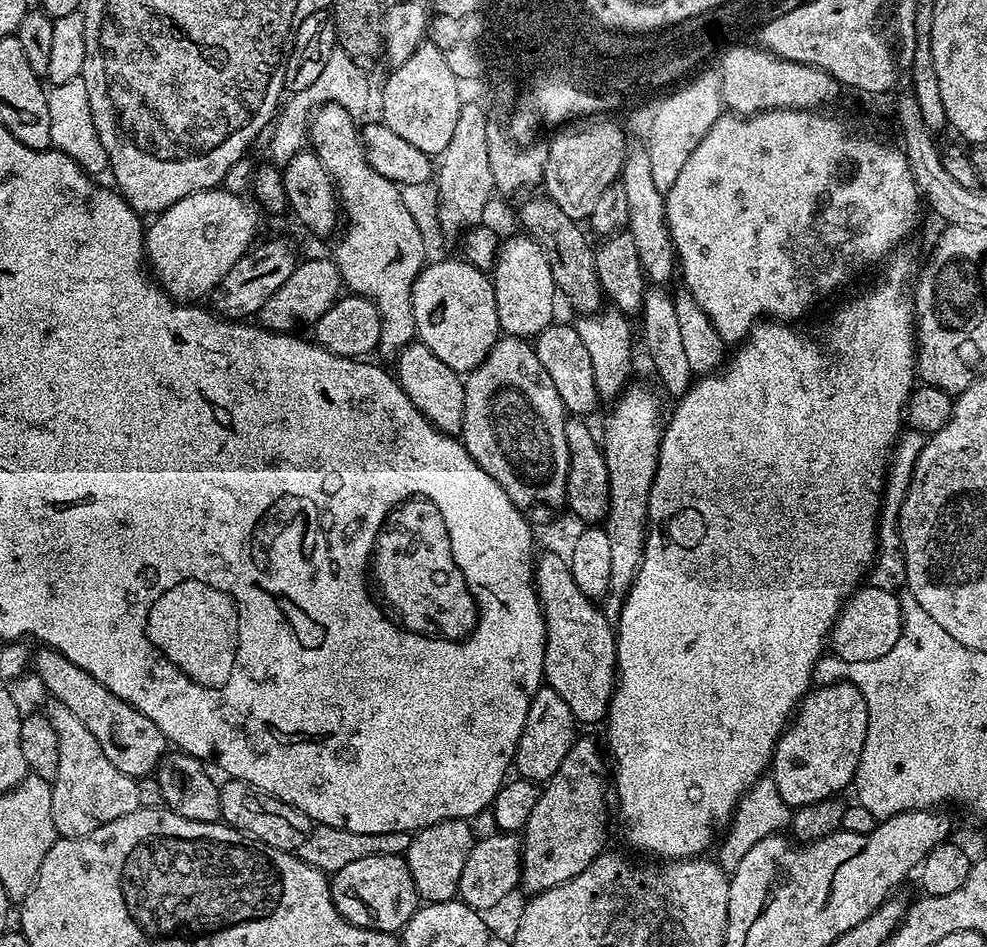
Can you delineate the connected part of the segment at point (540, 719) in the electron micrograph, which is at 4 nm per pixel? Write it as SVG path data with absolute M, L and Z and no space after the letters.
M541 686L530 702L530 710L526 710L526 726L522 726L522 738L518 738L516 747L515 775L533 782L547 782L554 770L562 766L562 758L566 758L577 738L578 725L570 707L552 688Z

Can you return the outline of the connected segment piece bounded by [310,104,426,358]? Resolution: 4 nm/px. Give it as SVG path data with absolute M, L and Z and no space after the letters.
M339 104L317 108L310 125L310 148L326 166L334 181L342 212L348 215L348 229L336 248L334 259L343 287L349 293L373 300L382 318L379 355L395 358L417 339L412 313L412 287L426 263L424 236L404 201L401 185L382 178L370 166L364 153L357 117Z

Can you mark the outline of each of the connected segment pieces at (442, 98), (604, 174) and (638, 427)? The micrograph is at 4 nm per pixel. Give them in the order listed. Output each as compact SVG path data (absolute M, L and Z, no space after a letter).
M425 42L406 58L406 62L391 69L388 81L384 84L384 93L380 96L382 123L390 126L394 134L406 138L413 146L418 146L427 156L436 158L454 134L454 125L458 123L458 114L462 97L461 81L442 56L438 46Z
M596 118L591 122L581 123L581 128L573 132L564 132L548 144L548 161L544 167L543 191L565 214L577 222L584 222L591 217L602 190L621 179L624 166L626 132L608 118Z
M635 382L629 383L622 393L615 397L612 405L614 405L612 413L609 414L608 421L604 424L604 436L602 432L602 447L606 458L606 470L610 470L610 506L606 517L606 527L610 534L610 551L614 553L614 558L610 561L610 586L608 595L602 600L602 611L606 619L615 622L620 618L624 599L638 574L638 566L642 562L644 538L648 530L650 486L656 477L660 457L662 416L660 420L660 404L656 401L655 394Z

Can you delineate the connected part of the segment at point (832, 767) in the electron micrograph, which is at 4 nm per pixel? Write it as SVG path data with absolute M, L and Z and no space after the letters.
M837 682L813 687L800 701L788 727L780 735L780 740L772 752L770 779L774 786L778 786L782 802L786 802L789 808L795 810L802 806L810 806L814 802L833 799L847 784L849 787L856 779L858 762L862 758L862 746L866 742L867 725L866 698L862 698L855 684Z

